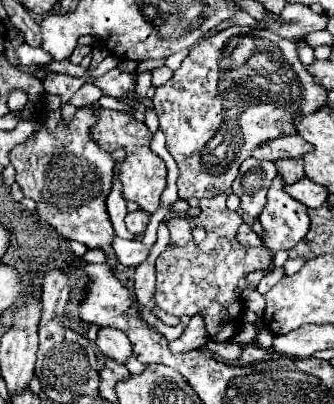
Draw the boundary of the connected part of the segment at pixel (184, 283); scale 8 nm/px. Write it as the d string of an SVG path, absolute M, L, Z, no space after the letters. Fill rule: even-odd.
M219 194L211 200L201 200L201 212L195 218L171 218L167 222L171 240L155 263L157 306L173 316L203 316L213 342L231 340L243 324L241 314L245 310L245 302L237 296L239 280L255 270L267 272L273 264L267 250L241 246L235 240L235 232L243 220L237 212L231 212L225 206L225 198L225 194ZM197 226L207 232L203 242L195 242L191 236L191 230Z

